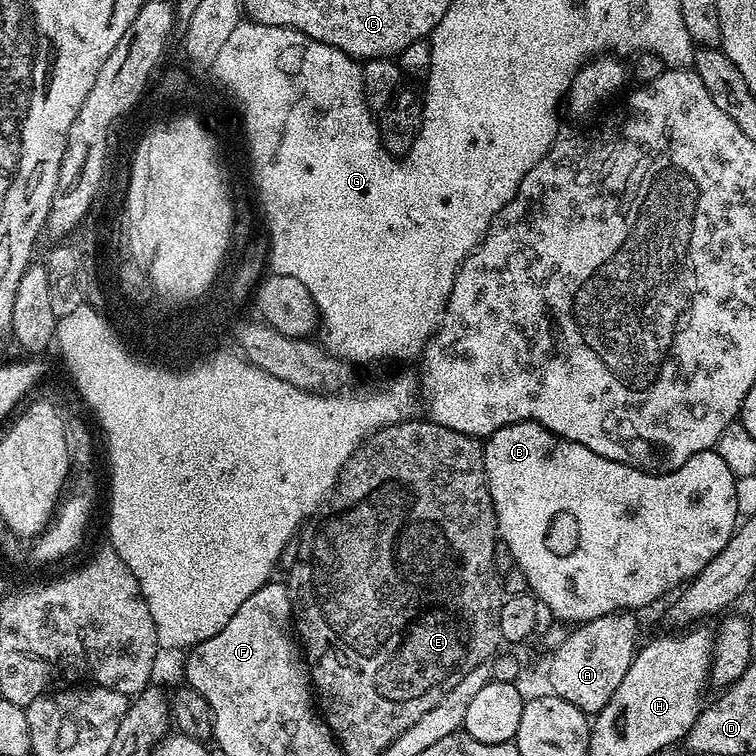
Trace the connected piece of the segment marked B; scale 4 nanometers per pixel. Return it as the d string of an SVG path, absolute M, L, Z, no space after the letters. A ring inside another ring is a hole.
M523 420L505 428L499 428L494 435L483 441L482 447L488 489L496 511L496 531L499 539L506 542L510 554L516 559L516 567L522 570L522 574L526 574L531 595L535 596L547 611L549 608L558 619L565 620L560 622L568 626L579 626L594 618L602 618L611 612L632 612L637 610L636 608L644 608L647 604L654 603L656 599L667 597L673 590L679 589L685 582L694 579L723 550L726 542L730 542L732 533L738 527L735 504L735 484L738 477L732 473L730 466L726 466L726 462L722 462L722 458L714 450L694 454L682 466L661 471L661 476L655 476L652 470L602 458L602 454L594 454L594 450L586 450L586 446L578 442L570 442L566 438L556 436L532 420ZM648 516L676 516L676 556L692 556L692 572L688 572L688 560L684 560L684 572L680 572L680 576L672 580L672 588L669 584L664 584L664 588L656 584L656 580L660 580L660 572L668 572L668 556L648 556Z

